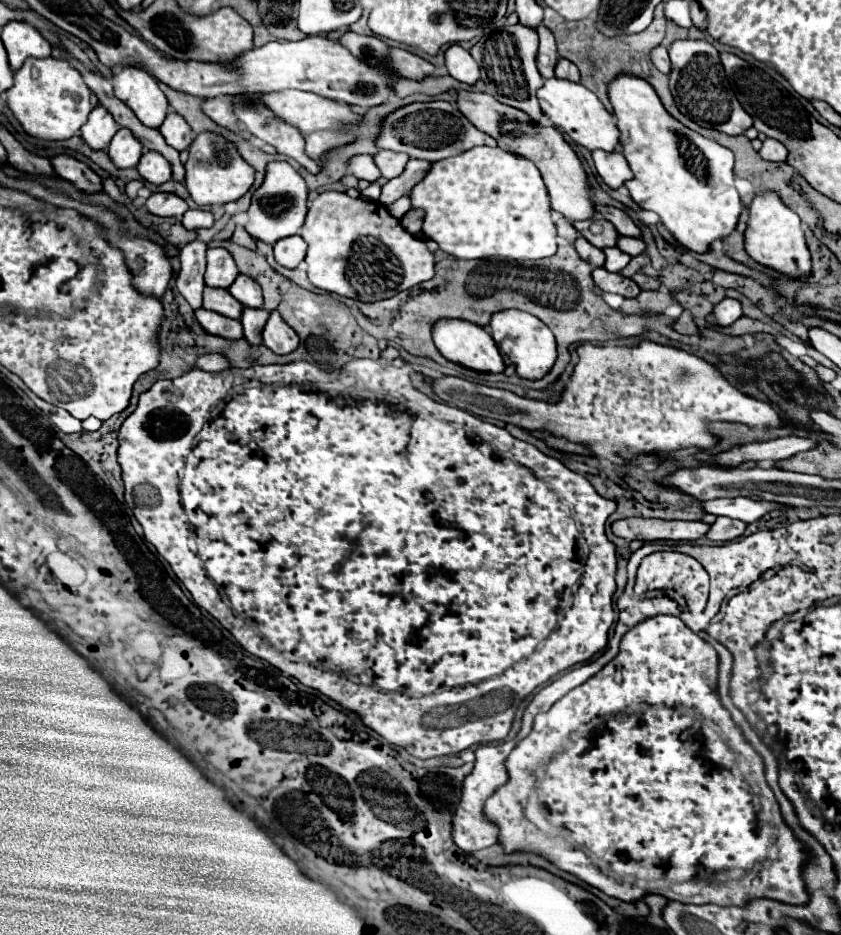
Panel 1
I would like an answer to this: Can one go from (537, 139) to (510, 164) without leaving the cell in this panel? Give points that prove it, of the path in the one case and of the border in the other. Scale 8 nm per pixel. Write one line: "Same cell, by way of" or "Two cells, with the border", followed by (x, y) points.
Two cells, with the border (497, 146), (504, 151), (514, 153), (514, 155), (525, 157), (534, 163), (544, 178), (551, 208), (555, 214)

